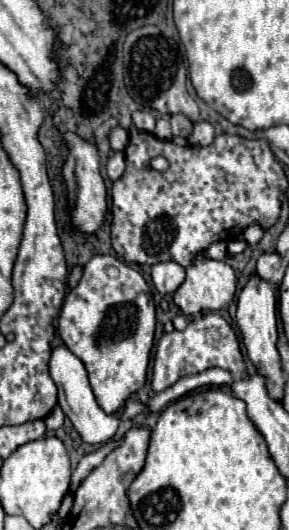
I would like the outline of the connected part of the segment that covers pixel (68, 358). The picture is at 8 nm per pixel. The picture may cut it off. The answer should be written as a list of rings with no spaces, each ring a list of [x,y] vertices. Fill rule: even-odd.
[[[64,345],[54,347],[52,355],[50,355],[50,377],[58,387],[58,405],[62,407],[62,411],[66,413],[66,417],[72,421],[74,429],[80,433],[82,441],[90,443],[90,445],[102,445],[106,441],[110,441],[118,429],[118,419],[114,415],[108,415],[100,409],[100,405],[96,403],[94,391],[88,383],[88,375],[84,369],[84,363]]]

